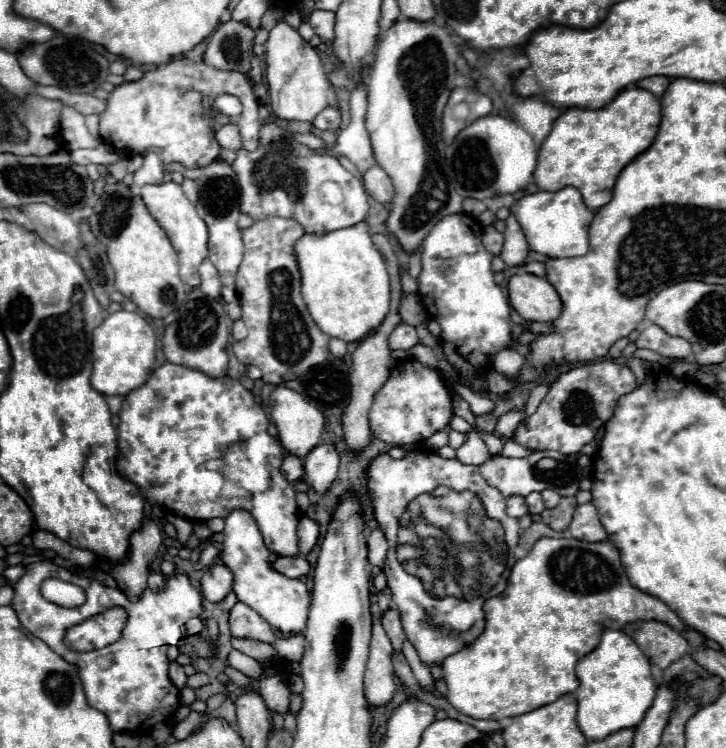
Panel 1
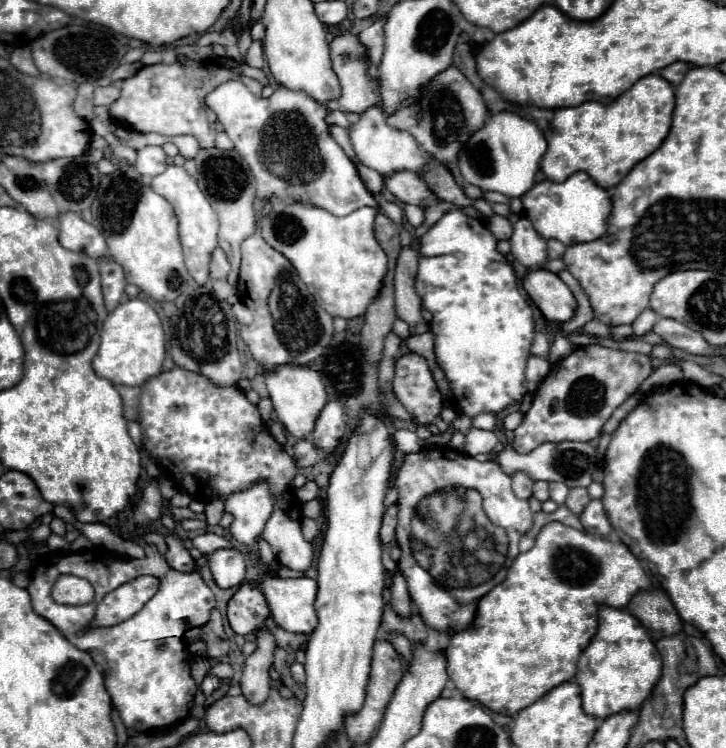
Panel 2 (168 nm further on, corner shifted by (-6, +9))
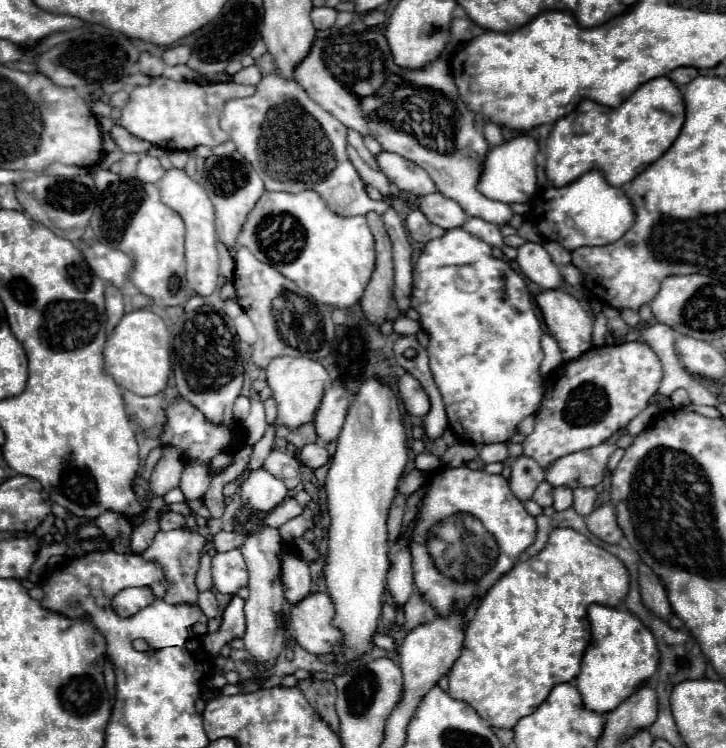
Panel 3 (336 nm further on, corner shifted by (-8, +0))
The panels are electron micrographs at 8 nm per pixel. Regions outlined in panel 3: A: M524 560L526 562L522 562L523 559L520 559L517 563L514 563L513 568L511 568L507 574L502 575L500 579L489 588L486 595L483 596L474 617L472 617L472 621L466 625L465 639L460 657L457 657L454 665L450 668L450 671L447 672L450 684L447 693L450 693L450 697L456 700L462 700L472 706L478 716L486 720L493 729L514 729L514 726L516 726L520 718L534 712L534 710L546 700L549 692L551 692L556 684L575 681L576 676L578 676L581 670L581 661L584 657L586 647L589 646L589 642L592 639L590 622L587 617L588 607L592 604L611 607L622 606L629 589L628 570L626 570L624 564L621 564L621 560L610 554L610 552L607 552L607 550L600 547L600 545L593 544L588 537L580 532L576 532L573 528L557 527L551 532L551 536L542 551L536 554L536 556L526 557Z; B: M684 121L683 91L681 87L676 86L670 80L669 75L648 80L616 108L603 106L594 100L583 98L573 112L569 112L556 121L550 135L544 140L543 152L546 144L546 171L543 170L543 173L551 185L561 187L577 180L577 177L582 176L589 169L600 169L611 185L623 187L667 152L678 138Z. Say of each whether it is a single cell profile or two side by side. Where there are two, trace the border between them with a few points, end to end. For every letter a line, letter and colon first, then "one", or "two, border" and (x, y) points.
A: one
B: one

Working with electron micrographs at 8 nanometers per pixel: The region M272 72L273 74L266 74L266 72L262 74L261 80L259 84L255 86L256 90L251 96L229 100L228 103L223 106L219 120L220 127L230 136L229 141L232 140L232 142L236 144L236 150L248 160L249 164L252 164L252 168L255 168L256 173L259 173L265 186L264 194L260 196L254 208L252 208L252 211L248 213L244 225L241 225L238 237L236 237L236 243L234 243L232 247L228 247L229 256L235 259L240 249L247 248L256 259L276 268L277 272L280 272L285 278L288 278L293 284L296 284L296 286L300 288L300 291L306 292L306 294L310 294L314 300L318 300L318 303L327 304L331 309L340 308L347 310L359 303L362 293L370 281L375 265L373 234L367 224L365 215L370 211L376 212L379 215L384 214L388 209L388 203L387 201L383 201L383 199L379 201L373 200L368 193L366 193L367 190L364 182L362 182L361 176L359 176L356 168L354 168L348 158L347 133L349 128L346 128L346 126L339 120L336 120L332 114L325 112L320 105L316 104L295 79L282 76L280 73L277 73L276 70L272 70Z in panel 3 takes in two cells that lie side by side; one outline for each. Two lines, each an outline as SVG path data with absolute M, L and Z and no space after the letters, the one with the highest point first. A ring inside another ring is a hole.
M276 70L272 72L262 74L251 96L229 100L219 120L220 127L230 136L229 141L236 144L236 150L259 173L265 191L313 190L340 216L366 215L370 211L384 214L387 201L370 198L348 158L349 128L316 104L295 79L282 76Z
M302 190L300 192L265 191L264 194L260 196L259 200L256 201L252 211L248 213L248 217L244 221L244 225L241 225L238 237L236 237L236 243L234 243L232 247L228 247L229 256L231 256L232 259L235 259L237 253L242 248L247 248L247 250L252 253L256 259L260 260L260 262L270 264L270 266L276 268L277 272L280 272L280 274L284 275L285 278L291 280L293 284L296 284L296 286L300 288L300 291L306 292L306 294L310 294L314 300L318 300L318 303L327 304L329 307L331 307L331 309L340 308L347 310L359 303L359 300L362 297L362 293L370 281L373 267L375 265L375 247L373 234L367 224L365 215L340 216L340 214L332 212L331 208L328 208L328 205L326 205L326 201L324 201L322 196L316 192L313 192L313 190Z

